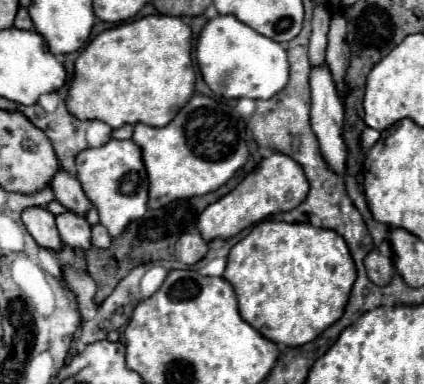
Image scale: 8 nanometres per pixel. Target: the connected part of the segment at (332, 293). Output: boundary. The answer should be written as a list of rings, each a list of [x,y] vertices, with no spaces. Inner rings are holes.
[[[262,221],[230,249],[222,277],[234,287],[240,315],[246,323],[274,343],[298,347],[314,341],[324,329],[342,317],[350,289],[356,281],[356,267],[344,239],[336,231],[318,229],[310,223]]]

